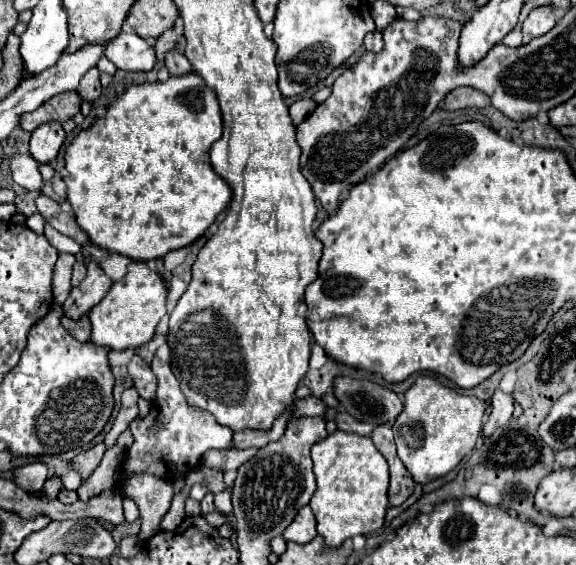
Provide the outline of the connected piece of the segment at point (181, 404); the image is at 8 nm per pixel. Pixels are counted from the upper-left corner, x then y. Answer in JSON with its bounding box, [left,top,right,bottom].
[118,358,232,482]

